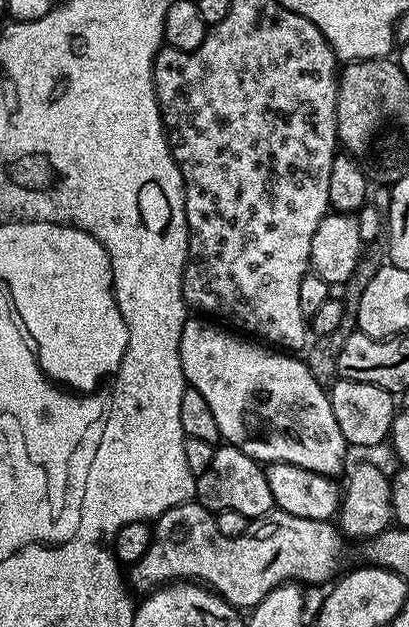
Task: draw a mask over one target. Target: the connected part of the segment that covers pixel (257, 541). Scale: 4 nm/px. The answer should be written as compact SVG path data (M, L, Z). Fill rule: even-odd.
M192 501L177 505L154 520L151 544L145 557L130 564L129 583L136 592L139 590L143 591L142 593L150 593L176 581L198 581L202 586L214 591L216 596L227 602L230 607L250 609L256 607L273 589L288 581L298 581L303 585L323 582L326 584L336 574L335 566L339 563L343 543L345 544L344 536L334 522L293 517L293 513L285 513L278 509L271 510L259 519L250 520L241 537L230 539L225 537L225 533L221 533L221 529L217 529L215 515Z

